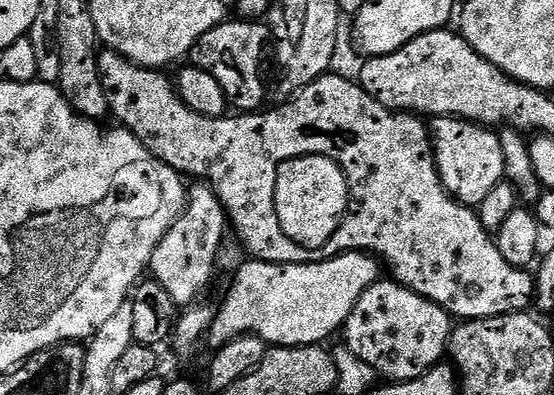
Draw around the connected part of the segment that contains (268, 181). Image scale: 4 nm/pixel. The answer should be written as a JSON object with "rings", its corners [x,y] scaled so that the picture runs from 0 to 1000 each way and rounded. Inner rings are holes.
{"rings":[[[184,127],[177,134],[181,167],[181,208],[188,218],[188,238],[195,248],[199,294],[218,322],[229,324],[238,342],[289,410],[314,425],[330,448],[352,446],[352,458],[374,468],[390,491],[408,537],[413,565],[430,585],[430,608],[444,625],[444,648],[460,658],[475,658],[486,668],[569,668],[616,648],[621,638],[659,638],[673,643],[691,671],[704,676],[702,696],[717,716],[727,719],[736,734],[787,765],[814,803],[829,813],[872,810],[915,800],[926,790],[946,790],[958,777],[964,754],[964,701],[951,681],[928,678],[904,648],[894,600],[877,585],[866,562],[861,534],[854,524],[827,514],[805,486],[791,423],[783,408],[783,357],[776,352],[771,306],[760,291],[744,284],[713,284],[709,273],[695,273],[679,248],[671,248],[653,215],[637,200],[623,203],[617,192],[590,187],[536,235],[518,263],[495,273],[489,284],[462,281],[449,289],[410,289],[401,301],[375,299],[368,289],[354,289],[325,248],[316,205],[298,190],[298,180],[283,172],[255,172],[213,132]],[[531,435],[545,435],[545,458],[531,456],[523,476],[502,476],[509,456],[523,456]]]}

